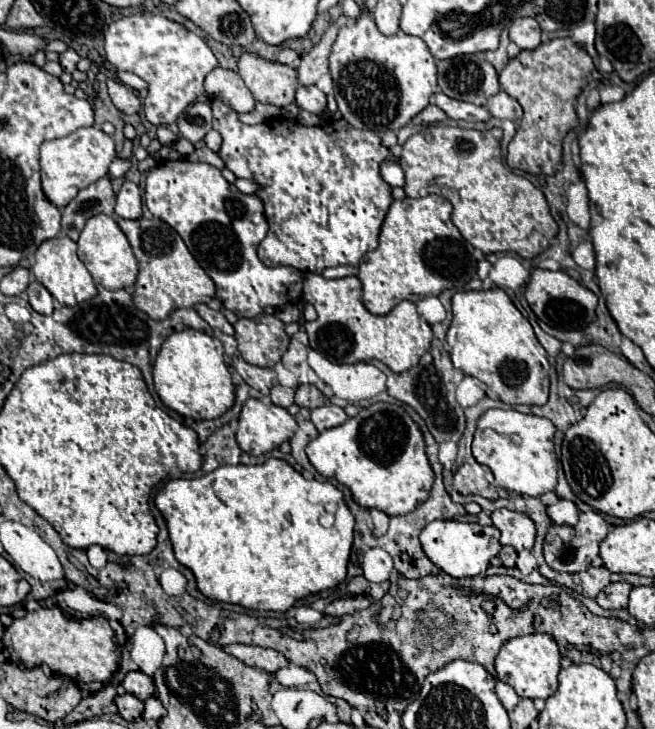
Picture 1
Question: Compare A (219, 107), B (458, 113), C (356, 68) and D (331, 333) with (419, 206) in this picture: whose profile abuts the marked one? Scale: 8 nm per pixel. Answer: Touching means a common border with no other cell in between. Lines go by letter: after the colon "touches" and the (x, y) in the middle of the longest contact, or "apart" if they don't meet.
A: touches (379, 232)
B: apart
C: apart
D: touches (379, 314)

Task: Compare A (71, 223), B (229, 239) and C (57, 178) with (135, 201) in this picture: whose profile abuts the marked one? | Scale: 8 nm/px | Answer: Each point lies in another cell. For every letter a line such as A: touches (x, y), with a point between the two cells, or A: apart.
A: touches (114, 204)
B: touches (142, 198)
C: apart

